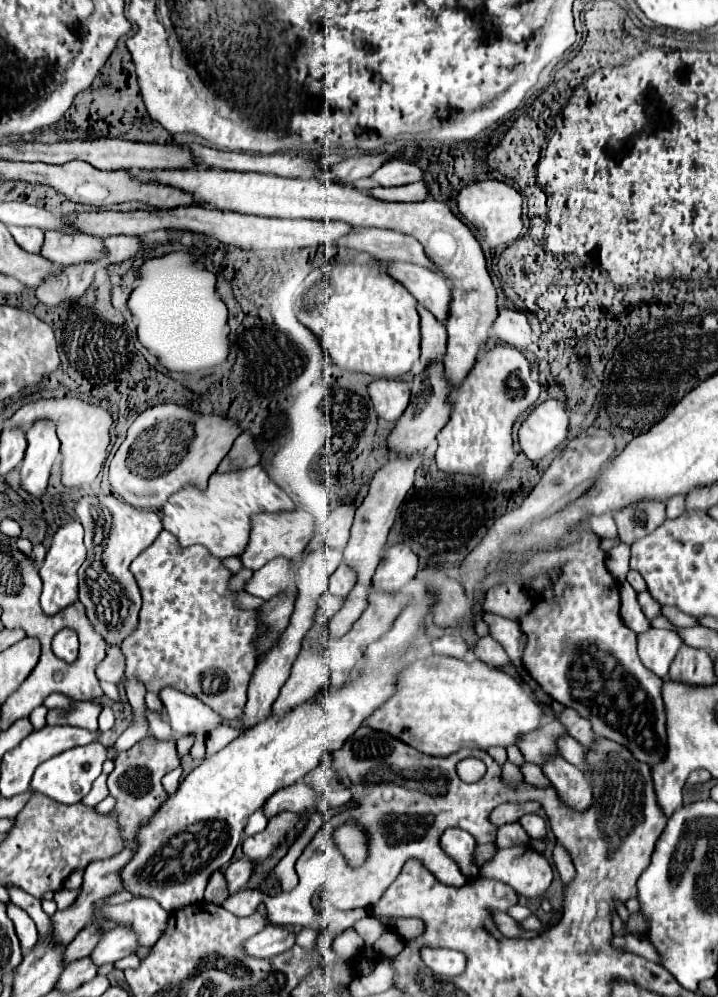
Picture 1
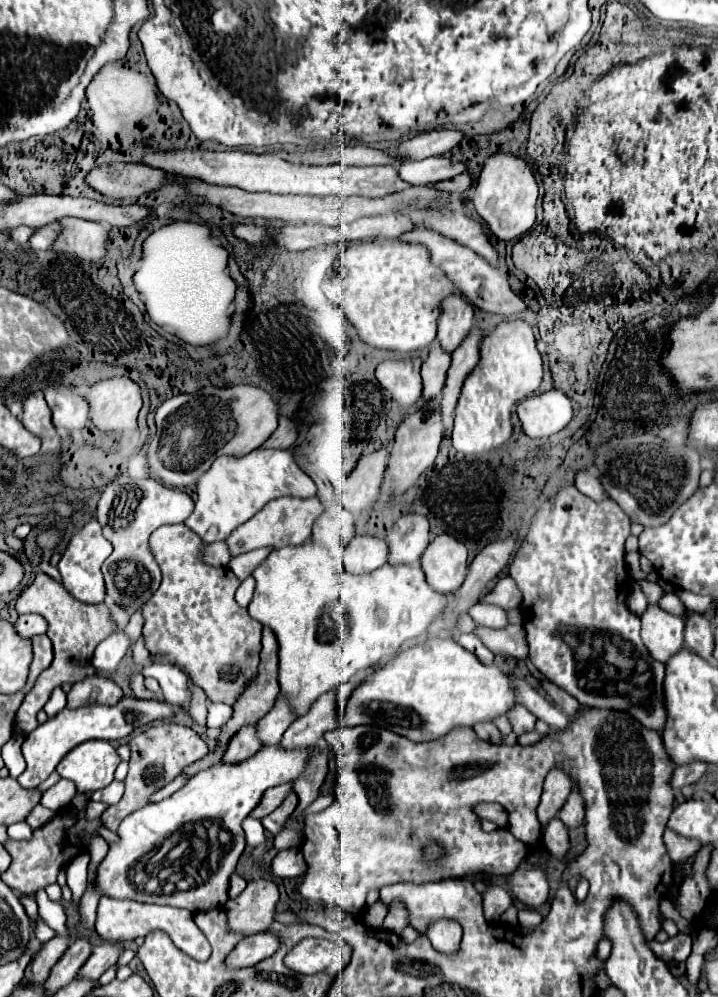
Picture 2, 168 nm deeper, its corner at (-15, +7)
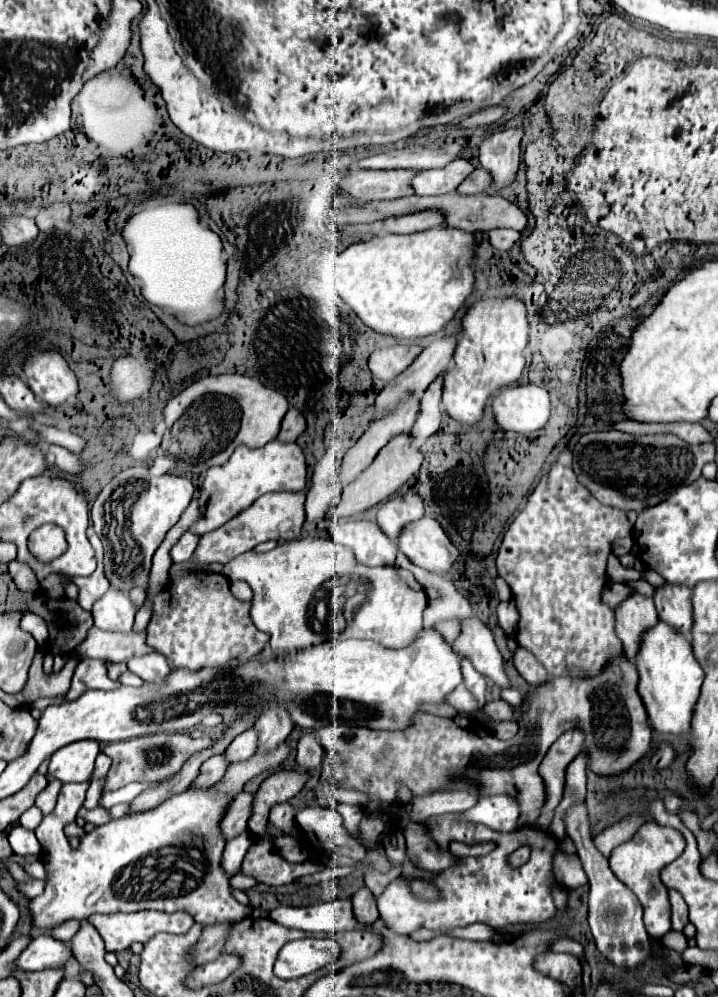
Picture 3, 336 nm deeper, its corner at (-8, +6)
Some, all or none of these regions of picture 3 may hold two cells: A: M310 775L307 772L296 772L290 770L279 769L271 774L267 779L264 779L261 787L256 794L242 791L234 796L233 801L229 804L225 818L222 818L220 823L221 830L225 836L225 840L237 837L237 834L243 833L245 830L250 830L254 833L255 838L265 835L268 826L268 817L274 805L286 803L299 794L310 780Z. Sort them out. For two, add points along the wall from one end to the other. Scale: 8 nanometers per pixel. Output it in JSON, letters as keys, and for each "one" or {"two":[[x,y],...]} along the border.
{"A":{"two":[[256,794],[252,801],[252,811],[247,821],[248,829]]}}

